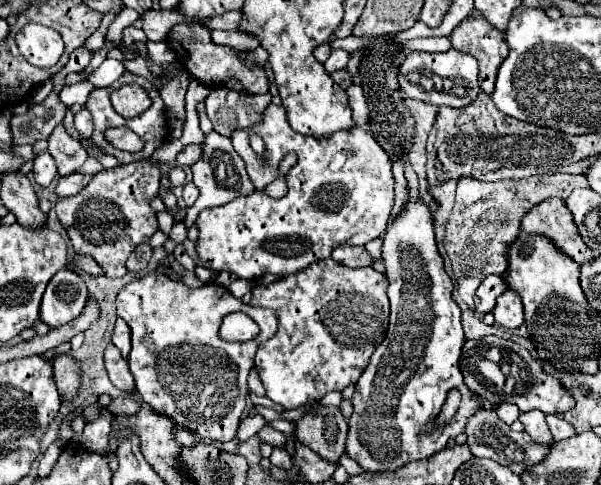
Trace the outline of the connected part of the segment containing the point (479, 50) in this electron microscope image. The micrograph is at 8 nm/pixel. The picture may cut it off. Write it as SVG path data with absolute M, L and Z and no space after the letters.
M465 18L449 36L451 44L459 52L467 52L477 58L479 64L479 84L485 94L493 92L495 74L501 62L507 58L505 32L491 28L483 18Z

